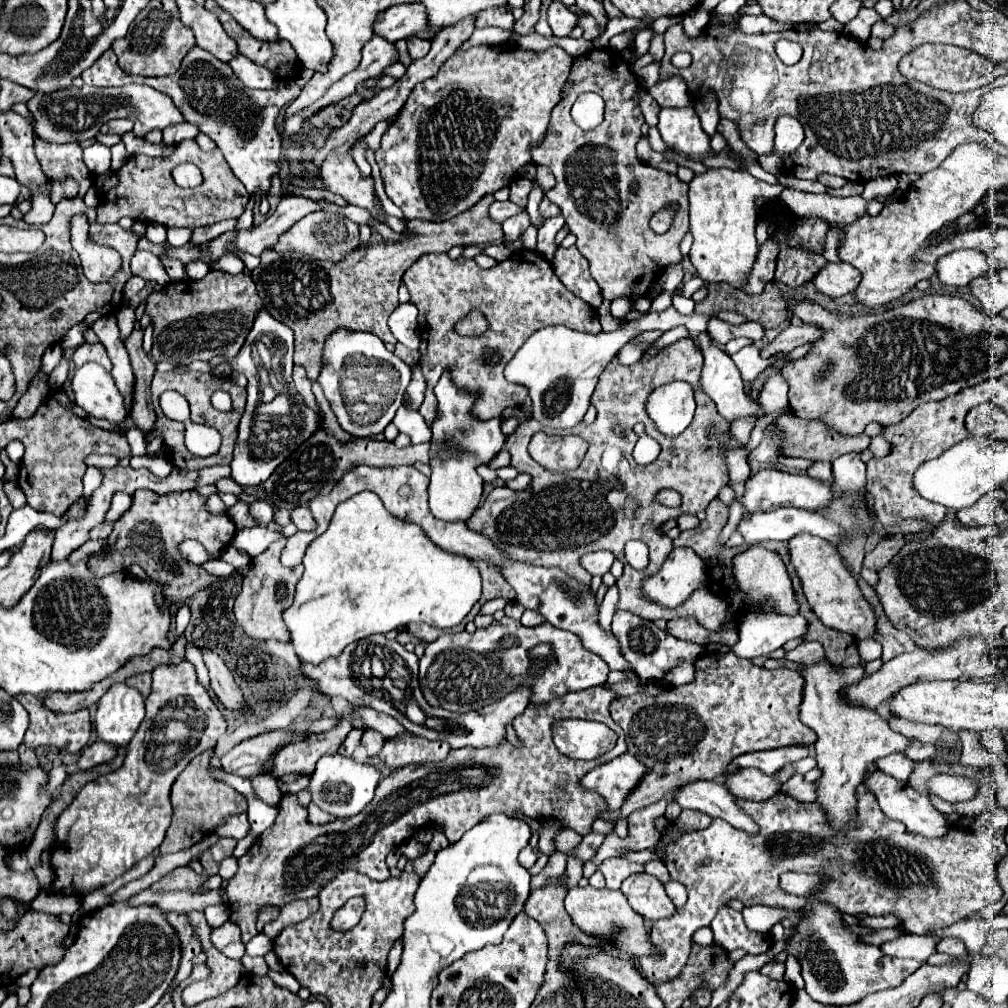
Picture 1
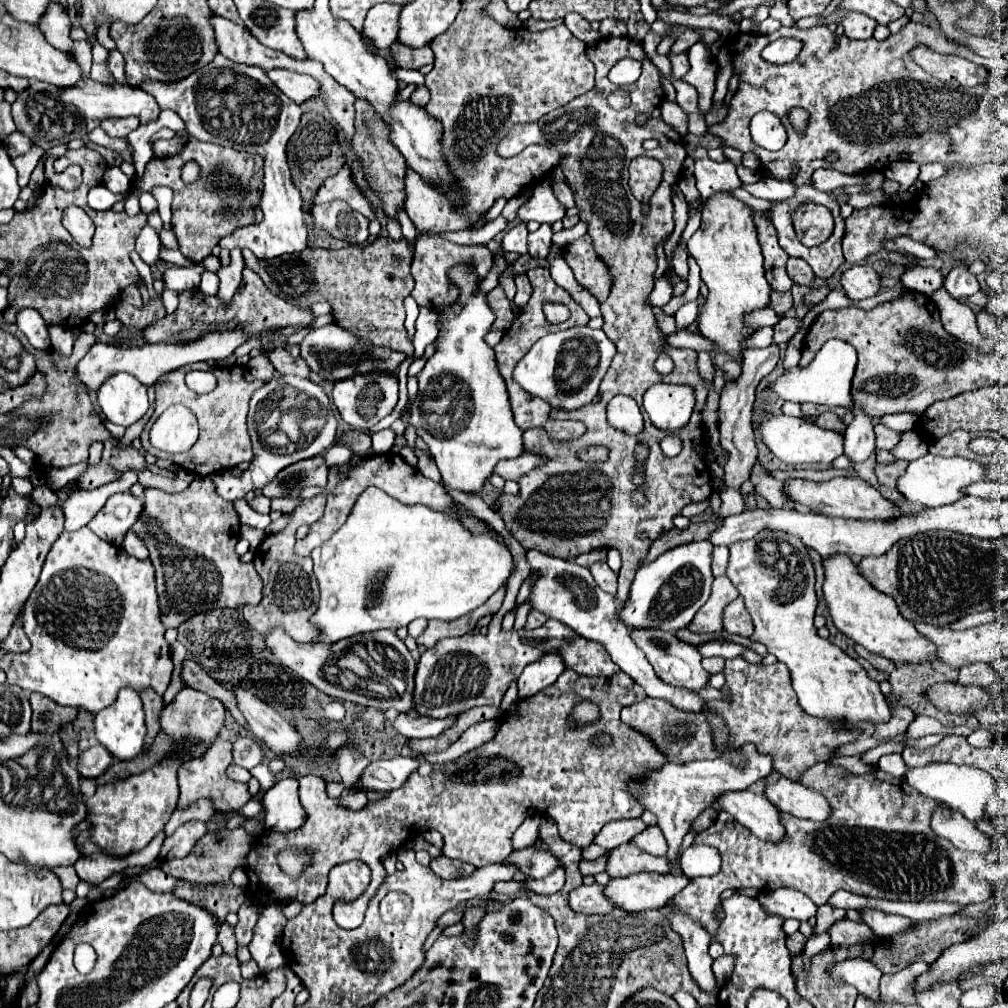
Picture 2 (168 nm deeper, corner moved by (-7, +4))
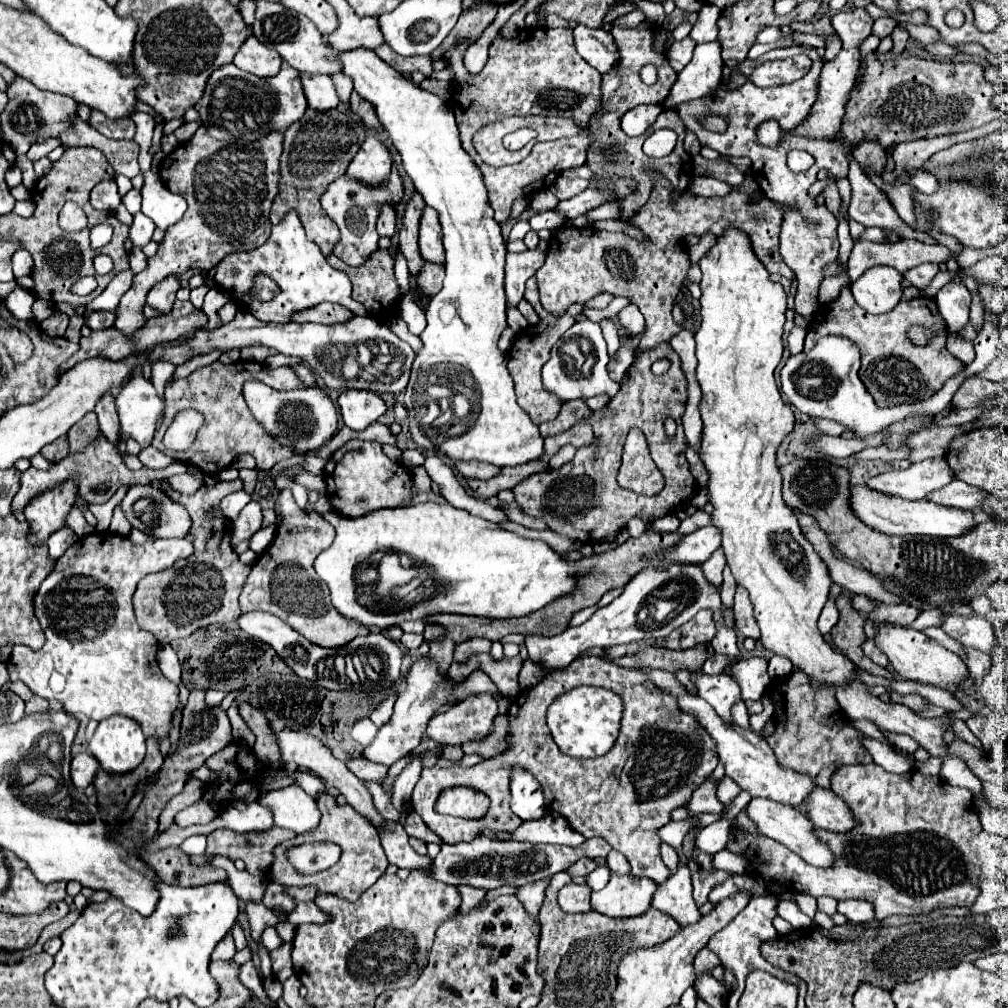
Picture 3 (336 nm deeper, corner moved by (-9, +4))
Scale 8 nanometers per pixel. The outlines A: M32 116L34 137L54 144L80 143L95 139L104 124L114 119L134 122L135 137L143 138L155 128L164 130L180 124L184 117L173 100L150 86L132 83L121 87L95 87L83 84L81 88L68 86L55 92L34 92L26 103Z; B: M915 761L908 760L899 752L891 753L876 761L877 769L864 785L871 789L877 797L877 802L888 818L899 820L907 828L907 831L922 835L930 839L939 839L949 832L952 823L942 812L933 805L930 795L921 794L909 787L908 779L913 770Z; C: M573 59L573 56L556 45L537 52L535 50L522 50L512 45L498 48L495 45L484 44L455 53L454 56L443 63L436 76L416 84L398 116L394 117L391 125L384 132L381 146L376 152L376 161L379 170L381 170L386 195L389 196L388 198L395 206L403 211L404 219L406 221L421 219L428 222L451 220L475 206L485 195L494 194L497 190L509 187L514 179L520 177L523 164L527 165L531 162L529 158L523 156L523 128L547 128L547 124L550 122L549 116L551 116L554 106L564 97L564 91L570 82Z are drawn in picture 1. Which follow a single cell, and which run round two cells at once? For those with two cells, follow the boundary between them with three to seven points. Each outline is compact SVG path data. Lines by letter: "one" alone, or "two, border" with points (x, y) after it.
A: one
B: two, border (878, 770), (880, 769), (897, 779), (907, 781)
C: one

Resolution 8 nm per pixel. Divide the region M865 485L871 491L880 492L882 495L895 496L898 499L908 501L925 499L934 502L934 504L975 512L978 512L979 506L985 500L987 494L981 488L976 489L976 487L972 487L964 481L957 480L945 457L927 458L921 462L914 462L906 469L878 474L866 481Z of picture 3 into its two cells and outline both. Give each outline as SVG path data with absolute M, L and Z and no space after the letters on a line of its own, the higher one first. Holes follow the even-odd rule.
M945 457L927 458L909 468L887 471L865 482L871 491L908 501L923 500L954 480Z
M955 477L950 484L946 484L940 490L934 490L925 500L942 506L961 508L978 512L981 502L985 500L986 491L972 487Z

